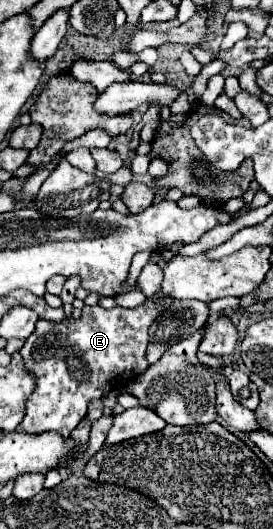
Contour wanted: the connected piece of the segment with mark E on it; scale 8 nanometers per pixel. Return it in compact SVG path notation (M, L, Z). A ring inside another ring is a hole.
M143 302L137 308L111 308L105 310L99 304L97 306L85 306L83 314L79 320L67 318L63 322L47 322L39 320L33 334L27 338L25 346L21 348L21 356L25 358L27 370L35 372L37 376L37 388L27 400L27 414L19 426L23 432L49 432L55 430L61 436L69 438L69 434L77 428L77 424L85 418L87 414L87 404L93 398L101 398L105 392L117 388L125 388L127 382L139 374L143 374L149 366L145 358L145 348L147 348L147 330L151 322L161 314L161 304L157 302ZM75 372L81 372L83 380L75 378Z

